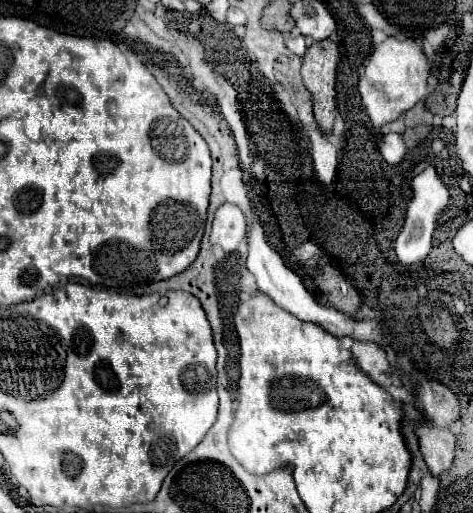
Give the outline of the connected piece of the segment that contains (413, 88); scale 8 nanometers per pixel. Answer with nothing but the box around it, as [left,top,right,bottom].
[357,38,429,130]

